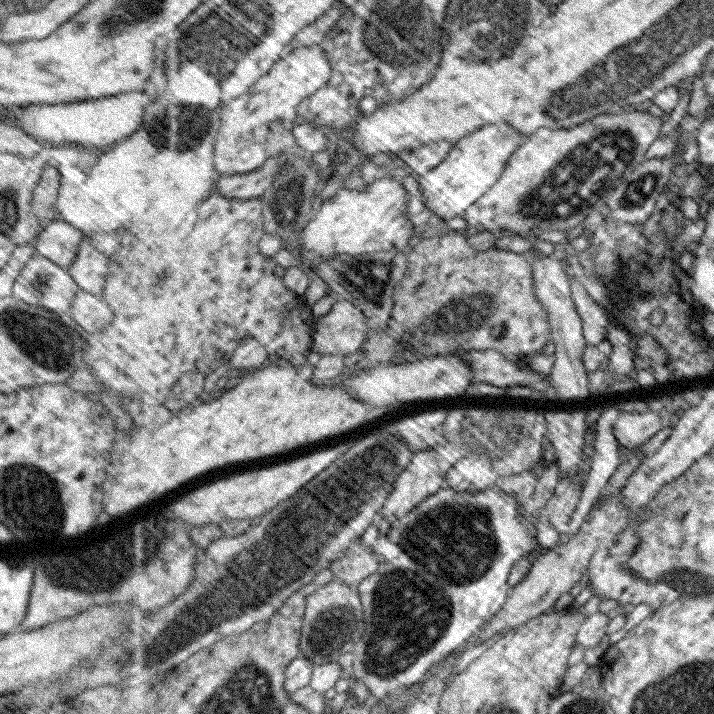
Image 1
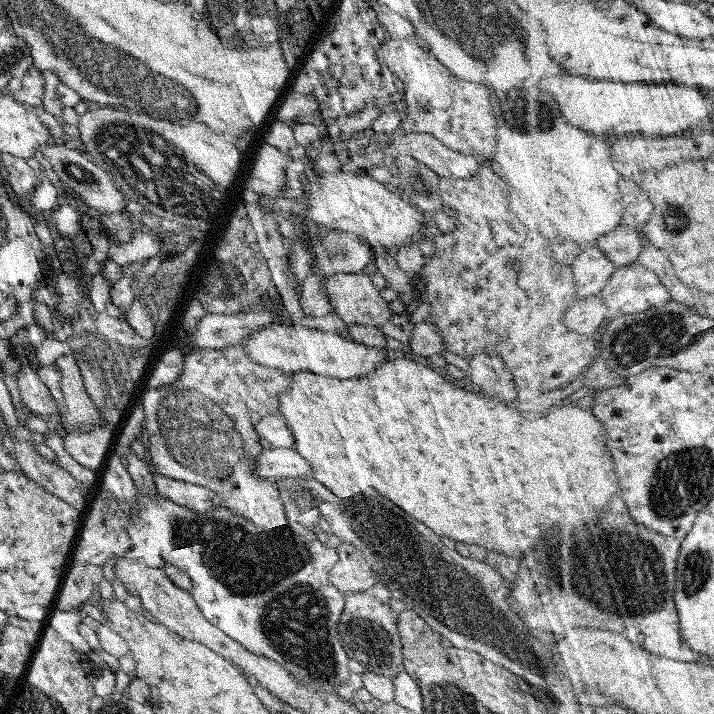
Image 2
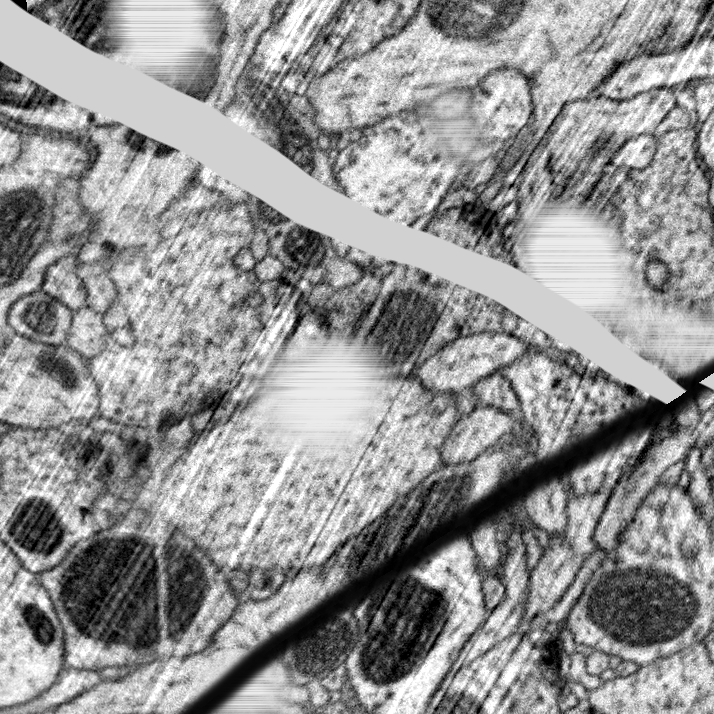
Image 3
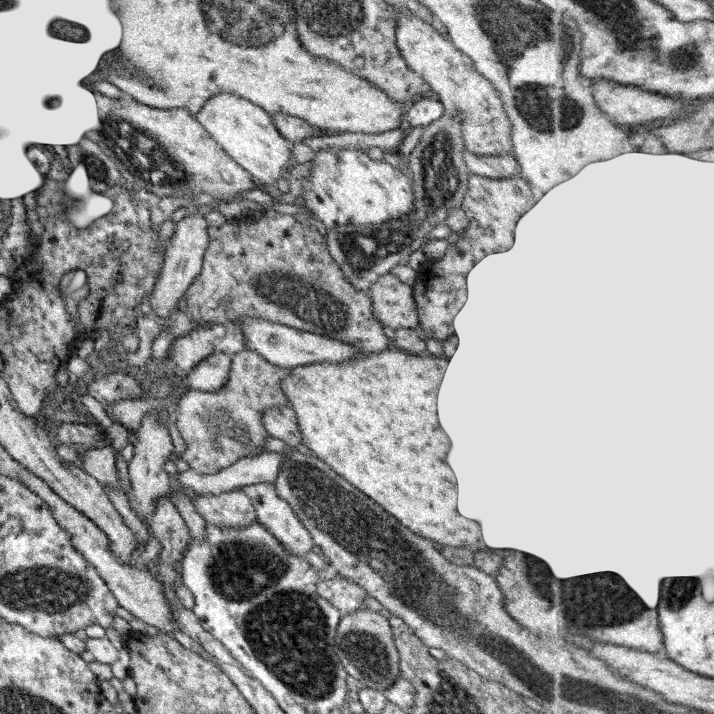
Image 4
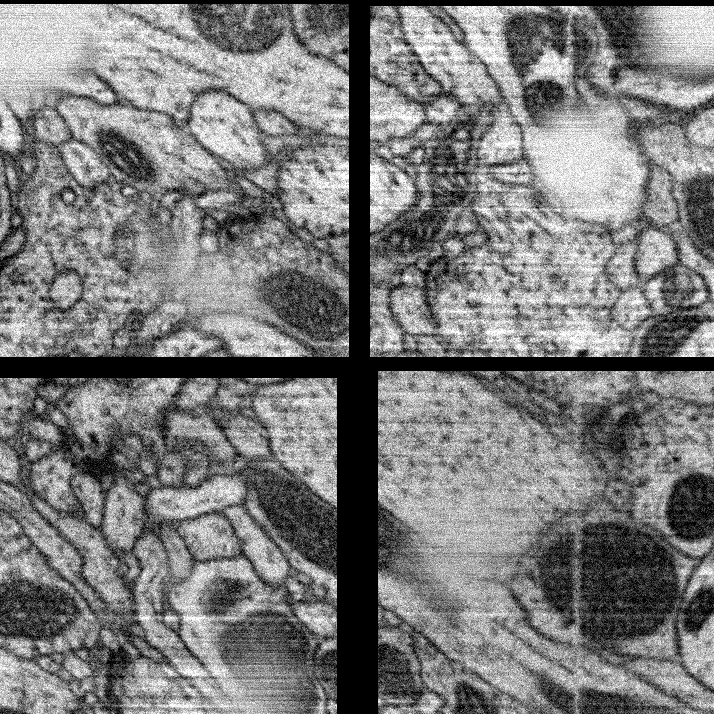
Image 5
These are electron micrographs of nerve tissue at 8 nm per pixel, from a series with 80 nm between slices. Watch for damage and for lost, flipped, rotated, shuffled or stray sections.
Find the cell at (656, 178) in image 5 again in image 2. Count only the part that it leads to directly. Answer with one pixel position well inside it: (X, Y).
(639, 212)

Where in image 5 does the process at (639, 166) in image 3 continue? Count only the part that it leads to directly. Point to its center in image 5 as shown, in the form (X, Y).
(84, 165)

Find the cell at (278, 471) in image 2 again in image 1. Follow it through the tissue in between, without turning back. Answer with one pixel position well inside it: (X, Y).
(414, 432)

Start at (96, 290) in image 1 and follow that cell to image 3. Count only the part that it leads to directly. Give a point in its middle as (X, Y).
(99, 293)

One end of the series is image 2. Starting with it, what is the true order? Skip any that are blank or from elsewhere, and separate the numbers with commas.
2, 1, 4, 5, 3

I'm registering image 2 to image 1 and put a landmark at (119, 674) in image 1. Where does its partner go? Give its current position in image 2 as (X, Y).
(588, 695)

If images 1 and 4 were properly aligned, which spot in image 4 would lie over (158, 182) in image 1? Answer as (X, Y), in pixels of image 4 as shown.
(571, 162)

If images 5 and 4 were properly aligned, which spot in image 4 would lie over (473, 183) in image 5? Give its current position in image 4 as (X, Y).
(460, 178)

